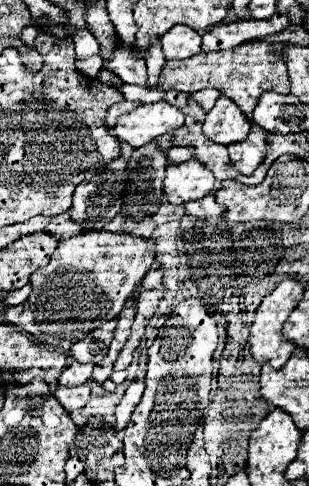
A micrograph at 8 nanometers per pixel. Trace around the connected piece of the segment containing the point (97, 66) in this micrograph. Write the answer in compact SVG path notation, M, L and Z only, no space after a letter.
M93 55L93 57L87 57L87 59L81 59L75 63L77 69L83 73L83 75L89 75L89 77L97 77L97 73L101 71L103 67L103 59L99 55Z

